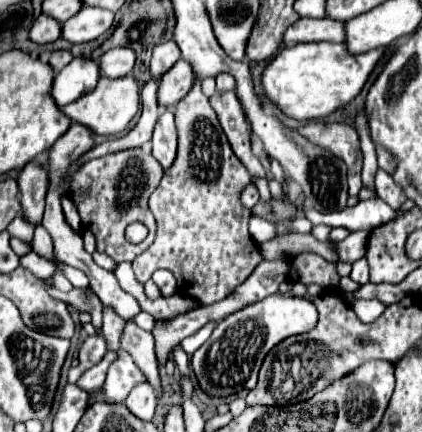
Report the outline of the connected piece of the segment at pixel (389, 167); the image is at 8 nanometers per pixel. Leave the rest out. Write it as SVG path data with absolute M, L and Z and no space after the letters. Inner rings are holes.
M376 147L376 153L378 153L378 167L384 169L384 171L388 171L388 173L392 173L394 167L396 167L396 163L390 157L390 153L386 149L382 149L382 147Z

